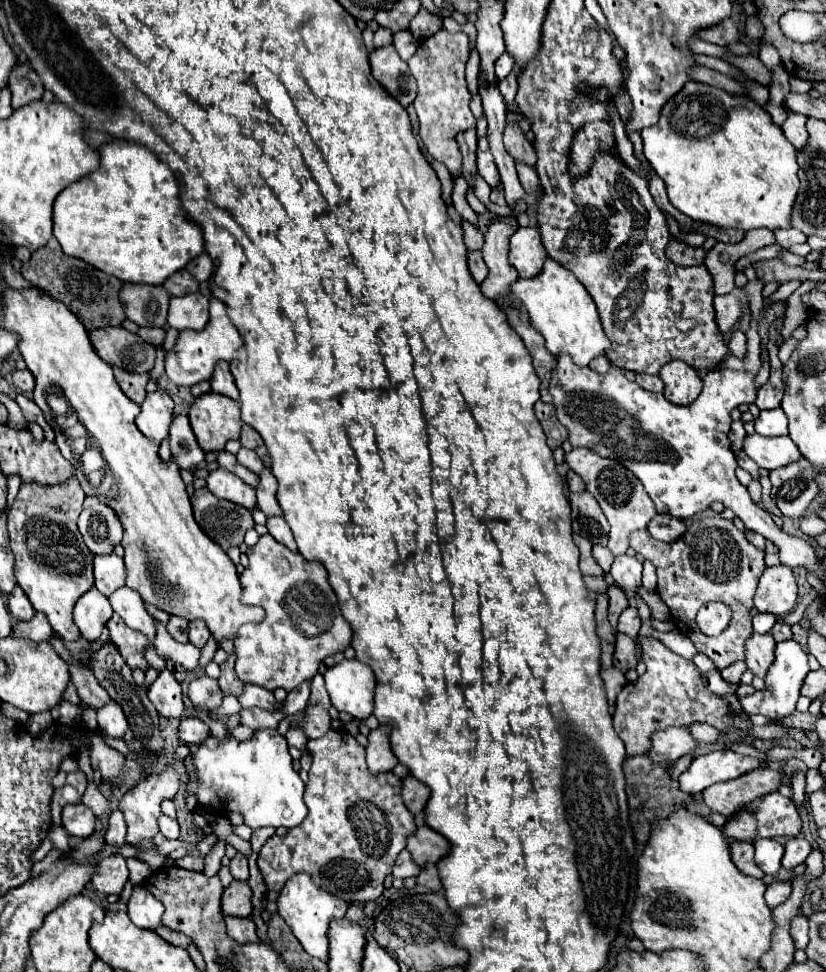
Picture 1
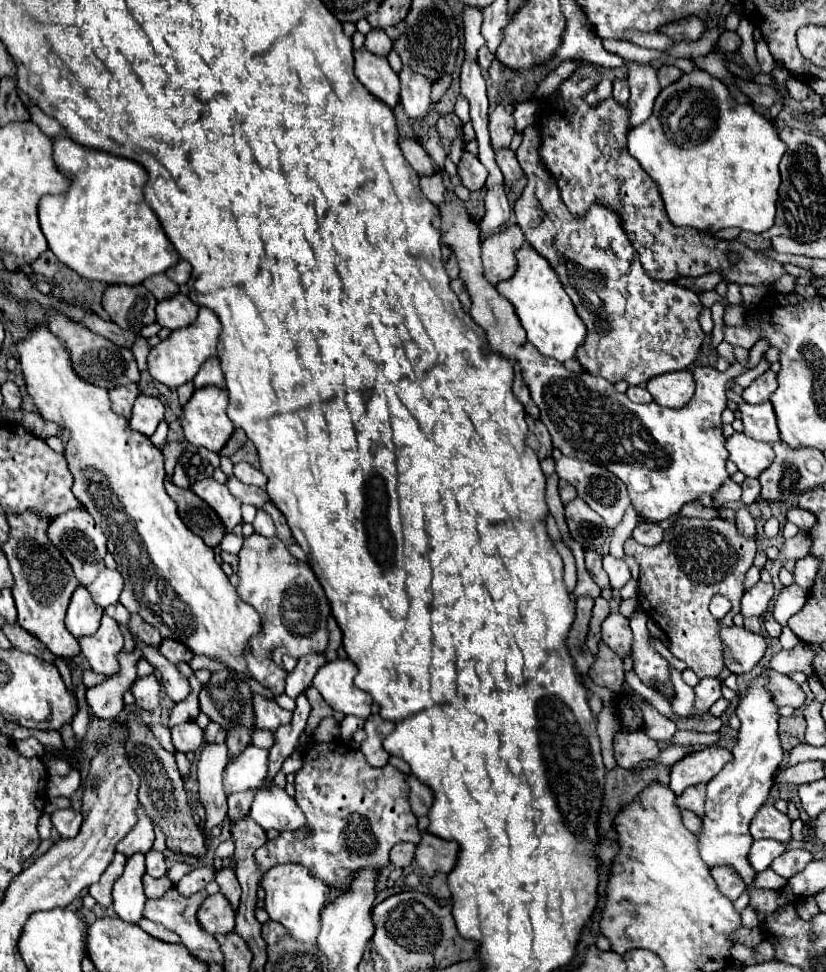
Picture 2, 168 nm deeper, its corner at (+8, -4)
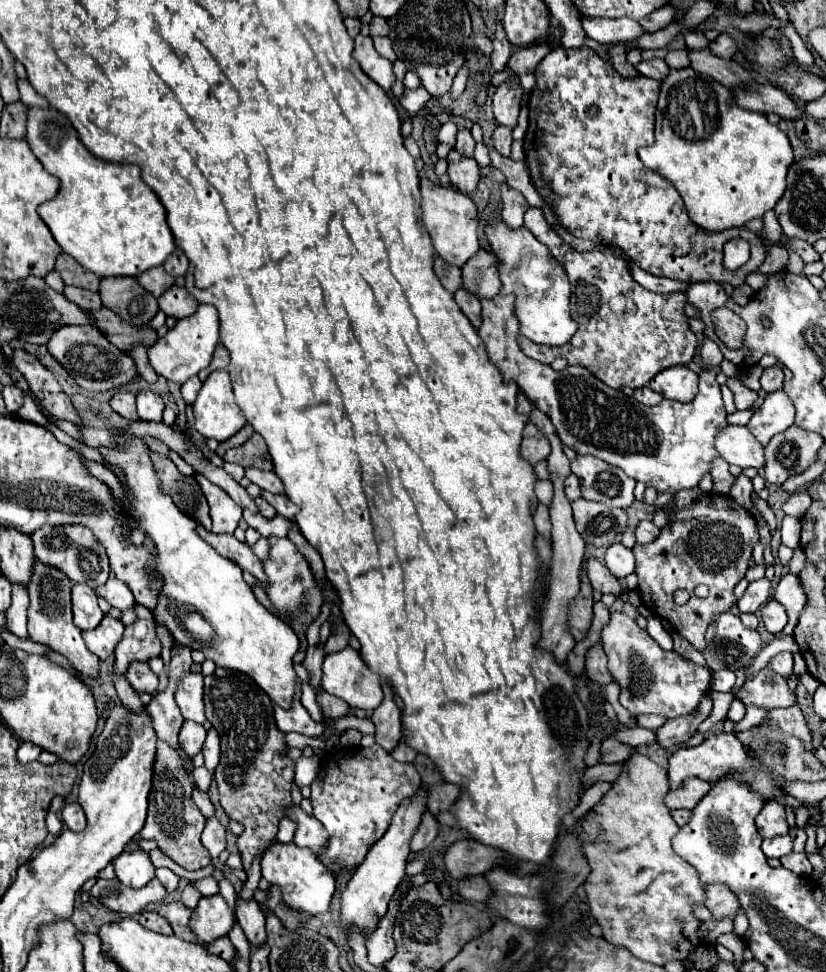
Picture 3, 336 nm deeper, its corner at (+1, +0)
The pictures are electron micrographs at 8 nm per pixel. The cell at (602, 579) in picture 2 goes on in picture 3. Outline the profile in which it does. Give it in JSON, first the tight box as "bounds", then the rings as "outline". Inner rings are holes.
{"bounds":[585,558,623,596],"outline":[[[589,558],[587,564],[585,564],[585,570],[587,570],[587,578],[589,578],[591,586],[595,590],[599,590],[601,594],[615,594],[615,596],[619,596],[623,592],[619,580],[597,558]]]}

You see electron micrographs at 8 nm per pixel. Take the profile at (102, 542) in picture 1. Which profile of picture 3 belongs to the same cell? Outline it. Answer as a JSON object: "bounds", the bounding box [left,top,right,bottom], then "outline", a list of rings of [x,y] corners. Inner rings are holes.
{"bounds":[31,526,109,588],"outline":[[[41,526],[31,534],[35,558],[47,566],[53,566],[67,574],[71,582],[89,584],[91,588],[101,586],[109,578],[109,566],[107,566],[107,554],[99,550],[99,544],[95,538],[91,538],[91,530],[85,526]]]}

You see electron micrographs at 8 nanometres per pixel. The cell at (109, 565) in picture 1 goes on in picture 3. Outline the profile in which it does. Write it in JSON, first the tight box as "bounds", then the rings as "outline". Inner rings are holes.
{"bounds":[97,578,135,612],"outline":[[[117,578],[107,580],[103,586],[99,586],[99,588],[97,588],[97,594],[103,596],[113,608],[117,608],[117,610],[121,610],[121,612],[127,610],[127,608],[131,608],[131,606],[135,604],[131,590],[127,590],[127,584],[119,582]]]}

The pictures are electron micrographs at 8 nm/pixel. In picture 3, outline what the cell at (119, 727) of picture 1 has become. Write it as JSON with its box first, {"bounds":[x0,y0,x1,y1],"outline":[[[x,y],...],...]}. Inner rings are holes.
{"bounds":[115,604,161,674],"outline":[[[135,604],[135,616],[135,622],[125,626],[123,638],[115,648],[115,670],[119,674],[125,674],[125,668],[135,660],[147,662],[161,654],[153,614],[145,606]]]}

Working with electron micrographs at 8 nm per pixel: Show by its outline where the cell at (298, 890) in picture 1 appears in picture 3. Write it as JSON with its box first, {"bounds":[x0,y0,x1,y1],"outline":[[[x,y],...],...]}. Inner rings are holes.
{"bounds":[261,842,335,914],"outline":[[[273,842],[261,860],[261,870],[263,870],[263,878],[269,880],[271,884],[277,884],[281,888],[281,894],[285,898],[285,902],[291,908],[303,910],[307,914],[323,914],[329,908],[331,896],[335,892],[335,878],[331,876],[331,872],[317,860],[317,856],[307,850],[307,848],[299,848],[293,842],[289,844],[281,844],[281,842]]]}

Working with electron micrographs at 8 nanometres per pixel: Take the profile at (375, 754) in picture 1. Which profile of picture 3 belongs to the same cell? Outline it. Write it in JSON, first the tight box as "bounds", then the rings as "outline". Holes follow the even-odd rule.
{"bounds":[371,680,401,752],"outline":[[[383,680],[383,692],[385,692],[385,698],[381,706],[375,708],[371,720],[377,728],[377,734],[375,734],[377,744],[383,746],[387,752],[391,752],[401,738],[401,712],[395,704],[395,692],[387,680]]]}

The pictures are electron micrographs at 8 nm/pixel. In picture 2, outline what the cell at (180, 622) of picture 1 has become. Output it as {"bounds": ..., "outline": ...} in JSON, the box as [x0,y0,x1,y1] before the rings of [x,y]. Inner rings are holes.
{"bounds":[128,614,164,646],"outline":[[[132,614],[132,618],[130,618],[128,626],[130,626],[130,630],[132,630],[136,636],[140,636],[140,640],[144,640],[144,642],[148,642],[148,644],[160,646],[160,642],[164,640],[164,638],[162,638],[162,634],[160,634],[160,630],[158,630],[156,626],[152,626],[152,624],[144,622],[138,614]]]}

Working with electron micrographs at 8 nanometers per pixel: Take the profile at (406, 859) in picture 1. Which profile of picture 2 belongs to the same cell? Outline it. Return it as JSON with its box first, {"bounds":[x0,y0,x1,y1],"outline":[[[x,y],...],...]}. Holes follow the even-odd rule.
{"bounds":[390,842,414,870],"outline":[[[400,842],[400,844],[396,844],[394,848],[392,848],[392,854],[390,854],[390,864],[394,866],[394,868],[400,868],[400,870],[404,870],[404,868],[408,868],[410,864],[412,864],[412,858],[414,858],[414,844],[410,844],[410,842]]]}

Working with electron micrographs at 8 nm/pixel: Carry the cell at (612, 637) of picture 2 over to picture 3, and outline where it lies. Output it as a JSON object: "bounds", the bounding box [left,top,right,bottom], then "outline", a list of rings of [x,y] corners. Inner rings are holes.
{"bounds":[601,612,711,720],"outline":[[[613,612],[607,626],[601,630],[601,644],[609,658],[607,668],[613,682],[621,686],[619,702],[633,716],[659,714],[667,720],[691,714],[711,686],[711,670],[681,658],[677,652],[665,652],[659,644],[623,612]]]}

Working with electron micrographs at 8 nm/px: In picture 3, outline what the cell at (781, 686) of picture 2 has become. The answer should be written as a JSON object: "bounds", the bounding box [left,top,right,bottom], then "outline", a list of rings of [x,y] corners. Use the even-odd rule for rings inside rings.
{"bounds":[735,668,797,708],"outline":[[[763,668],[755,672],[735,694],[745,706],[759,706],[759,708],[781,708],[793,706],[797,702],[795,692],[789,690],[787,682],[779,674],[771,674],[771,670]]]}

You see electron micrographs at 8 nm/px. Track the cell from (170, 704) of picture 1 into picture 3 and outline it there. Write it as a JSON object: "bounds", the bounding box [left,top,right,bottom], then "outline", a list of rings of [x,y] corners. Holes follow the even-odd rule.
{"bounds":[125,662,157,694],"outline":[[[131,662],[125,670],[125,678],[137,692],[155,694],[157,692],[157,674],[145,662]]]}

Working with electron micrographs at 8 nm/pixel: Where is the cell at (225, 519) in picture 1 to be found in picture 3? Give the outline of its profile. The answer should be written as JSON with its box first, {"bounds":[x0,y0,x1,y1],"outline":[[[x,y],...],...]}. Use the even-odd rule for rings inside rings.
{"bounds":[151,452,211,530],"outline":[[[151,452],[151,462],[155,468],[155,474],[159,476],[159,490],[163,494],[171,494],[175,506],[187,514],[189,518],[195,518],[201,522],[207,530],[211,530],[211,518],[209,518],[209,506],[203,498],[203,492],[193,476],[183,476],[177,466],[157,452]]]}

